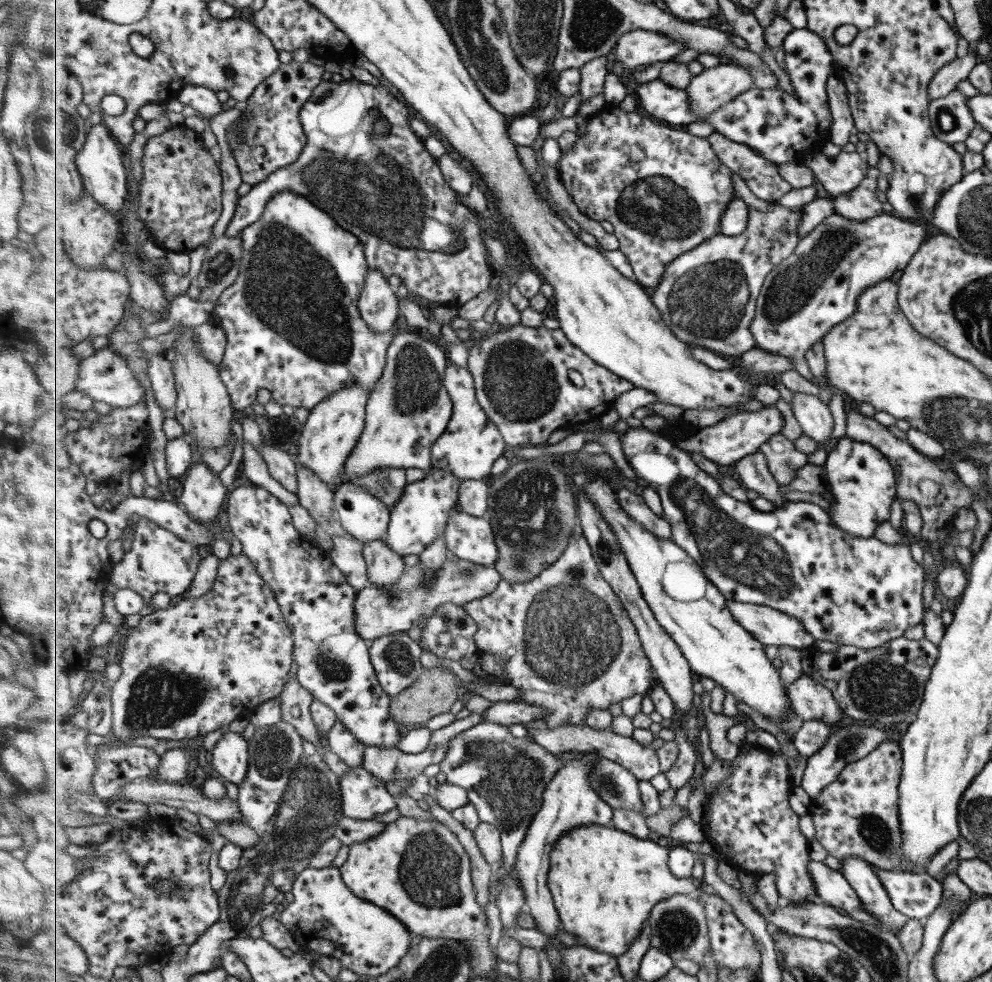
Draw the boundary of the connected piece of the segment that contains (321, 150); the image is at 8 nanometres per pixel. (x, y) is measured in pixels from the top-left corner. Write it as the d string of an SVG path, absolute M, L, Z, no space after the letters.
M355 78L343 79L340 83L323 81L317 86L316 90L313 91L312 98L309 99L309 102L305 103L304 110L301 111L301 122L308 135L308 143L305 145L300 158L291 166L274 172L269 176L267 181L254 185L246 195L240 197L235 216L233 216L233 221L227 230L228 236L234 238L234 236L241 235L251 224L255 224L255 222L261 220L261 216L263 216L269 200L271 200L275 194L291 190L291 192L297 192L297 194L301 194L301 196L308 197L309 200L315 201L321 209L330 213L333 219L341 225L342 228L347 229L348 232L357 236L359 241L364 244L366 260L371 270L377 268L389 279L401 281L409 292L415 293L415 295L426 299L428 302L436 302L443 306L458 307L476 299L476 297L483 292L487 292L488 289L491 288L490 284L493 276L491 276L491 268L489 268L489 260L487 260L487 258L489 258L489 250L487 250L487 246L485 246L485 242L483 242L483 236L487 235L489 230L481 225L482 218L475 210L471 210L471 208L459 202L457 196L461 194L455 192L452 185L445 179L439 160L427 152L424 139L415 134L415 130L413 130L413 126L411 126L411 117L416 116L417 114L409 105L405 105L403 101L399 101L399 97L393 96L385 86L364 83Z

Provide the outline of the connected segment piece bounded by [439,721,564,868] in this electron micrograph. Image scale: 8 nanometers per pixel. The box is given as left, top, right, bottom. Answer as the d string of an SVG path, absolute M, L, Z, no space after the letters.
M484 721L459 734L451 742L443 763L439 764L449 784L465 788L481 820L500 830L505 860L503 868L513 867L517 862L519 847L543 806L544 793L564 766L561 756L528 740L527 736L513 736L507 726Z

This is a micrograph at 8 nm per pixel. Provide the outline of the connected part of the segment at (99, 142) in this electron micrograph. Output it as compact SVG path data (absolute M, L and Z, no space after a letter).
M95 119L95 124L90 124L87 141L85 145L79 149L77 153L77 168L83 178L84 188L99 203L105 205L111 213L117 214L127 198L127 168L123 164L123 154L115 142L115 138L109 136L107 125L103 126L103 122Z

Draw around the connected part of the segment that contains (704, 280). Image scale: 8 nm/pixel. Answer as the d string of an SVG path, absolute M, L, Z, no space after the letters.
M775 202L768 212L749 206L749 214L750 223L743 234L719 234L679 256L668 267L652 296L669 328L681 340L734 360L757 347L751 322L756 316L760 293L769 274L791 257L802 239L800 226L804 214L799 209Z

